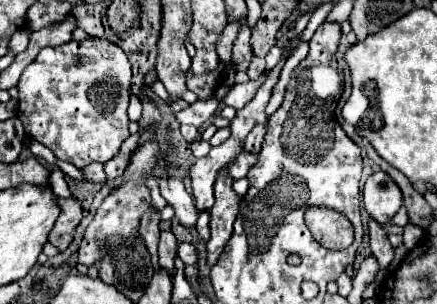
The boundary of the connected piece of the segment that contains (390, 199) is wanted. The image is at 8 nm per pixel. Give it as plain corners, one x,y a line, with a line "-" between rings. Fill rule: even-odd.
377,171
365,183
365,189
363,189
363,205
365,205
365,211
377,223
387,225
391,221
391,217
403,205
401,191
395,187
393,179
387,173

